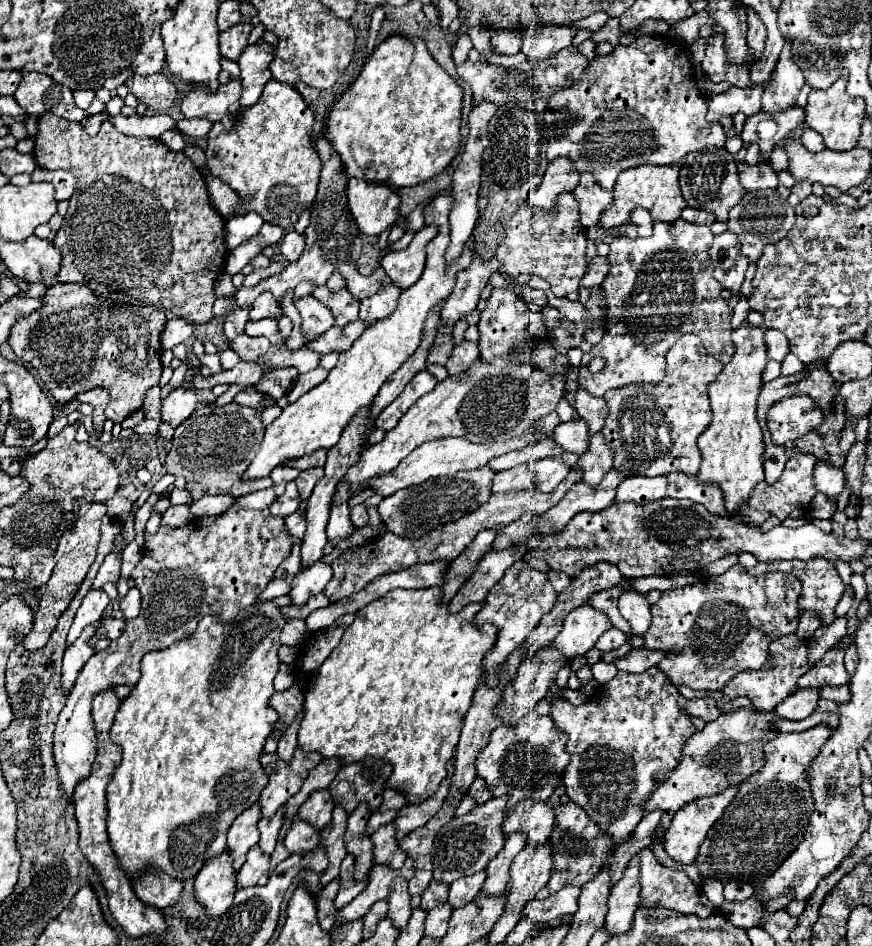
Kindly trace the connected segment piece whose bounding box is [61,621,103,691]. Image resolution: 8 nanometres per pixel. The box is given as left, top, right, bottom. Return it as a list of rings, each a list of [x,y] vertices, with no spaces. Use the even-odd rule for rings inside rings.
[[[97,621],[89,627],[83,629],[83,633],[79,635],[79,639],[67,647],[65,657],[63,657],[63,689],[71,689],[71,685],[75,683],[75,677],[79,675],[79,669],[83,669],[83,665],[91,659],[91,655],[95,653],[93,647],[89,645],[91,637],[97,635],[97,631],[103,627],[103,621]]]

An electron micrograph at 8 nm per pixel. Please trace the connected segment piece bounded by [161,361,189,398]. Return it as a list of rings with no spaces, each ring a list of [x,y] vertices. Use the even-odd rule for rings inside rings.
[[[183,361],[180,367],[173,371],[170,382],[161,389],[161,398],[167,397],[175,388],[184,384],[188,366],[188,362]]]

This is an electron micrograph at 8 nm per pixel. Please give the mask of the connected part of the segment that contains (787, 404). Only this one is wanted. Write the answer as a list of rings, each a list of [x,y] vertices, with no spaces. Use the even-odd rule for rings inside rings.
[[[793,395],[775,403],[767,413],[767,427],[777,445],[795,441],[823,423],[821,409],[805,395]]]

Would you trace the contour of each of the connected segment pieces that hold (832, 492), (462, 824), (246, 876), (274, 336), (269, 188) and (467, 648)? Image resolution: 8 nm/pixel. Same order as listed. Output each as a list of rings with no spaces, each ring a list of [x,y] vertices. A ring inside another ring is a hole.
[[[817,461],[815,465],[815,485],[817,491],[823,491],[829,499],[837,499],[843,491],[843,469],[827,465],[825,461]]]
[[[493,797],[491,801],[477,805],[473,811],[469,811],[463,817],[453,817],[435,837],[433,843],[433,879],[443,883],[453,883],[461,877],[467,877],[471,873],[483,871],[487,863],[497,855],[499,849],[503,849],[505,833],[503,833],[503,821],[507,817],[507,797]]]
[[[257,845],[249,849],[247,861],[239,871],[237,885],[239,887],[253,887],[253,885],[265,885],[269,877],[269,855],[265,855]]]
[[[271,318],[257,321],[257,323],[247,321],[245,333],[253,337],[267,337],[270,343],[275,346],[282,346],[285,343],[285,339],[281,339],[281,335],[279,335],[278,322]]]
[[[271,79],[259,101],[245,109],[237,117],[237,125],[231,131],[225,131],[221,123],[215,123],[209,133],[209,147],[205,151],[207,165],[211,169],[213,177],[219,177],[223,183],[227,183],[241,199],[241,205],[237,209],[237,215],[243,213],[259,213],[265,223],[281,225],[283,229],[297,223],[303,209],[309,209],[319,185],[319,171],[321,171],[321,159],[317,155],[315,143],[311,141],[313,135],[313,111],[307,107],[303,97],[297,93],[295,87],[283,85],[275,79]]]
[[[439,587],[393,589],[363,607],[305,691],[305,717],[297,735],[301,749],[339,757],[343,765],[365,757],[387,759],[393,765],[393,775],[387,781],[391,789],[401,791],[409,803],[429,799],[447,775],[445,765],[455,753],[459,725],[483,677],[483,657],[493,649],[499,633],[495,625],[475,623],[475,613],[481,607],[483,603],[471,603],[459,613],[449,613]]]

